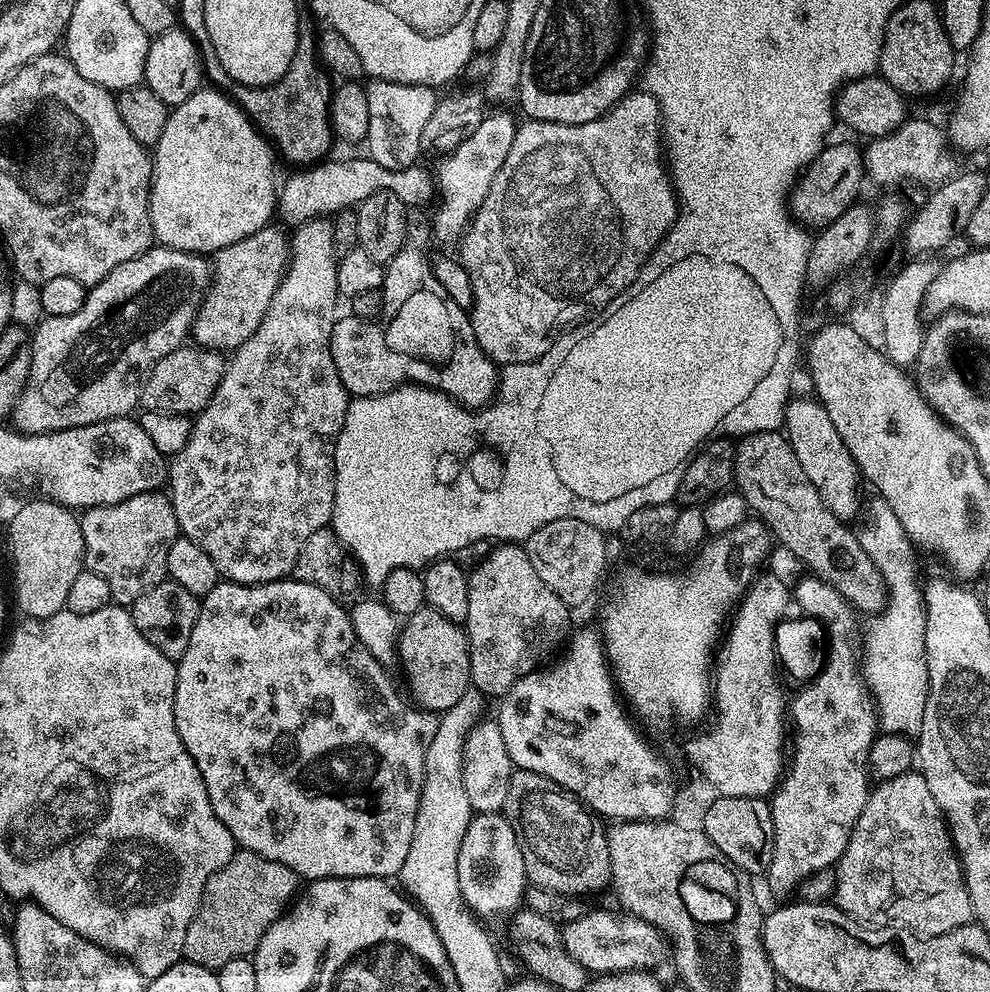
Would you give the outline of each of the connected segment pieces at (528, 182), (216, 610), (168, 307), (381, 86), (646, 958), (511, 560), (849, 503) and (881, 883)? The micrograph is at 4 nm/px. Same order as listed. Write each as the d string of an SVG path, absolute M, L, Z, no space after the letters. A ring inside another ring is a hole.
M633 90L628 95L622 97L615 106L612 107L605 116L594 118L594 122L582 122L581 124L555 124L554 122L546 122L545 120L525 119L516 129L514 134L514 142L510 146L510 154L506 154L506 162L502 162L502 166L494 174L494 182L490 182L490 190L486 194L486 198L482 202L480 209L475 212L471 221L463 233L462 239L459 241L460 253L458 259L463 264L466 274L470 274L470 282L472 283L472 307L470 309L470 317L474 330L474 336L477 338L478 346L484 351L485 355L496 366L506 364L528 364L531 360L541 360L550 350L550 346L554 346L554 342L559 336L563 336L566 332L571 332L573 328L579 328L585 322L591 321L593 317L604 311L604 307L611 302L618 294L622 294L625 288L632 285L638 278L638 274L644 268L644 263L648 261L648 257L652 254L652 249L658 247L664 235L672 229L672 224L676 220L678 205L674 195L673 185L670 183L669 173L666 171L665 161L662 159L662 121L660 119L660 107L656 99L651 96L647 90Z
M295 578L272 580L268 584L218 583L200 600L200 613L190 633L190 646L186 646L176 664L174 726L178 726L178 734L186 750L194 758L206 782L206 794L210 798L210 806L214 806L214 814L218 814L222 826L230 830L243 851L282 862L294 870L296 877L304 879L305 876L308 882L363 876L399 877L402 862L406 862L406 854L410 854L410 842L414 842L414 822L424 785L426 750L430 750L430 742L434 742L440 721L437 713L425 712L396 693L391 678L384 673L387 672L385 665L379 664L370 650L358 642L349 609L343 608L340 602L326 590Z
M153 246L138 258L134 258L130 262L122 262L122 266L114 266L114 270L110 270L106 279L91 285L88 288L86 302L82 306L82 310L78 310L78 314L70 314L66 318L45 316L36 325L30 336L32 364L28 367L28 379L24 387L20 389L20 395L17 396L16 403L10 413L10 420L15 431L25 434L60 432L63 428L81 428L87 424L97 424L103 420L116 420L120 416L128 416L131 413L131 408L135 409L139 405L142 381L147 376L148 371L162 358L166 358L166 354L170 354L175 348L181 347L189 339L192 321L196 319L196 311L200 309L200 304L204 300L204 293L208 291L209 283L210 264L203 255L163 246Z
M373 79L367 83L365 92L367 93L367 106L369 107L369 129L364 142L368 147L367 155L369 159L395 172L415 167L419 161L417 158L419 155L421 156L423 151L421 146L422 131L438 103L438 96L433 93L435 91L429 85L400 84L394 83L392 80Z
M588 910L578 919L563 925L562 935L566 946L566 954L570 954L570 958L574 958L574 962L583 966L585 973L608 974L613 970L656 970L656 967L660 964L660 959L663 956L665 959L666 941L659 930L646 922L637 920L635 916L619 915L615 916L612 912L592 912L592 910Z
M497 543L487 558L471 569L468 577L468 597L470 606L466 621L466 635L470 654L471 687L479 690L485 698L505 696L524 675L539 669L542 662L549 659L547 656L561 643L560 648L569 635L568 605L562 602L562 598L558 598L558 594L554 594L554 590L550 590L550 586L546 586L546 582L542 582L542 578L538 578L534 565L531 564L530 558L519 543Z
M815 398L796 399L789 399L784 405L783 431L792 444L794 454L798 454L798 462L802 462L802 470L806 470L806 478L810 478L814 490L818 490L822 502L839 520L852 522L856 511L862 508L862 477L856 460L850 450L846 450L846 442L838 438L838 430L834 430L834 422L830 422L830 414L826 414L820 401Z
M919 770L898 774L898 778L881 780L868 793L862 814L856 819L846 850L835 865L836 894L834 903L848 916L861 924L872 926L907 926L927 938L958 930L973 923L972 903L964 881L964 869L952 842L938 802L926 786L926 778Z

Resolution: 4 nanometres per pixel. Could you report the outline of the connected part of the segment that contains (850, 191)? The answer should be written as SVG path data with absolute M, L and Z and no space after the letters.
M829 143L804 169L790 196L790 206L801 221L823 226L838 218L847 208L857 203L860 187L866 181L864 153L852 144Z

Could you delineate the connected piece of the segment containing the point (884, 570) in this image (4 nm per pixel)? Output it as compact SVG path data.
M883 498L867 501L866 512L872 515L872 525L865 532L859 533L862 550L866 550L868 557L874 562L883 587L888 590L888 605L881 616L876 616L868 624L864 632L864 656L862 652L862 681L865 689L874 701L878 724L885 733L905 736L907 738L919 737L922 730L922 714L926 714L926 698L928 697L928 663L926 662L926 607L922 584L916 581L916 555L917 549L909 540L906 530L902 530L902 522L898 522L898 514L890 508L890 502Z

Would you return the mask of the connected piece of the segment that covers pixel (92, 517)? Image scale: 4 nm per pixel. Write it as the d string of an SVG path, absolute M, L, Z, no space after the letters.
M163 491L134 494L134 498L126 498L117 504L89 508L79 517L79 522L84 543L84 568L106 578L112 599L117 605L132 605L143 592L161 584L167 577L166 554L170 554L170 546L181 535L181 530L171 499Z

